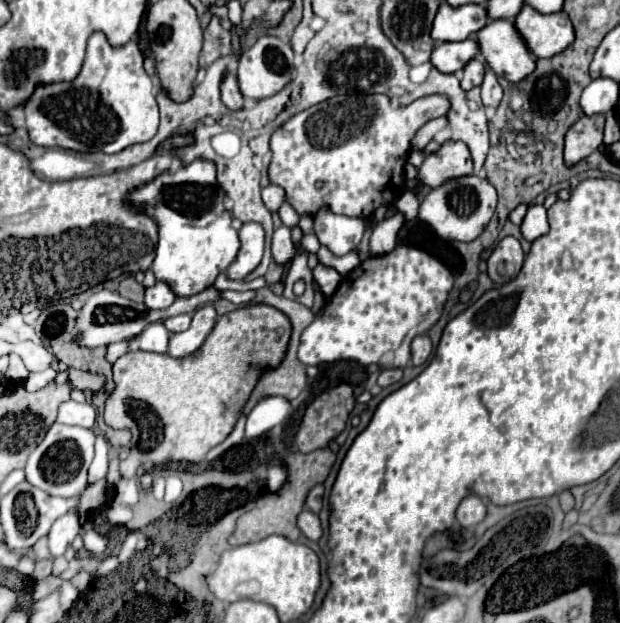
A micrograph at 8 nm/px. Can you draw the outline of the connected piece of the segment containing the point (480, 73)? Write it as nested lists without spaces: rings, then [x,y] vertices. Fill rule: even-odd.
[[[472,59],[464,69],[462,69],[462,89],[468,91],[476,85],[482,83],[484,77],[484,63],[480,59]]]

